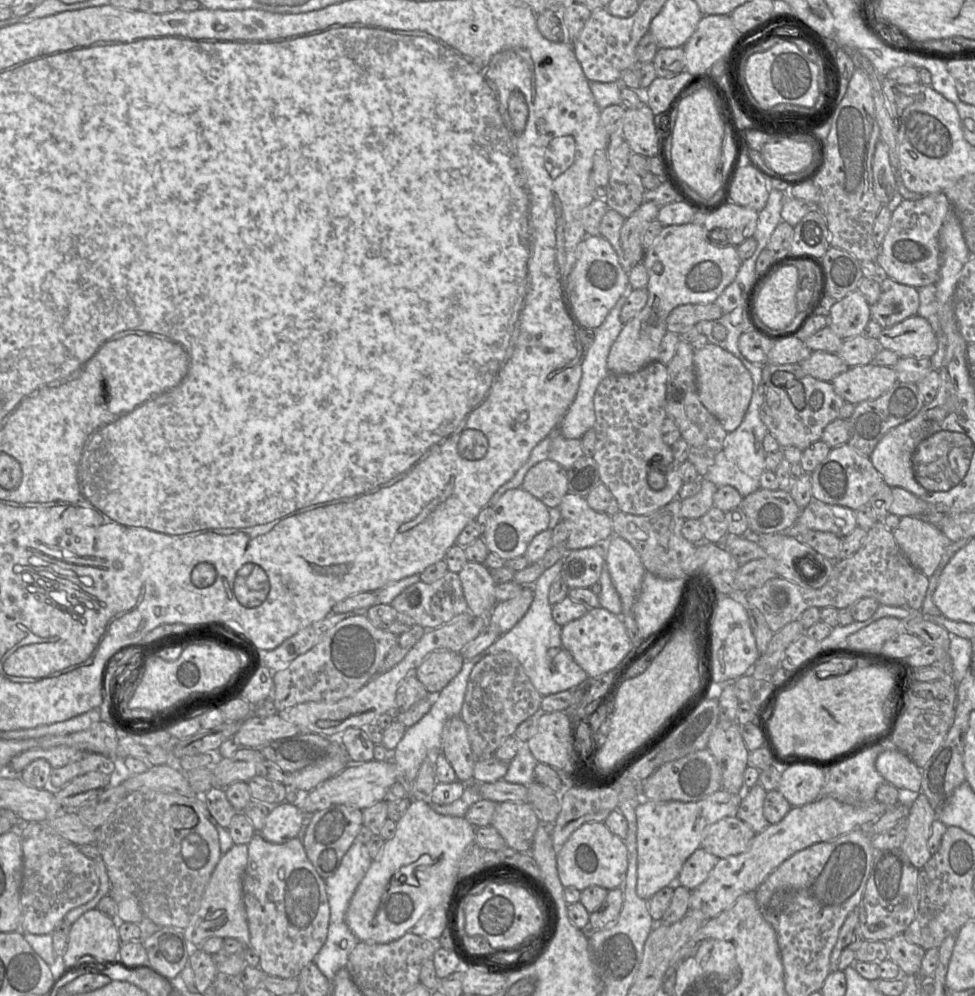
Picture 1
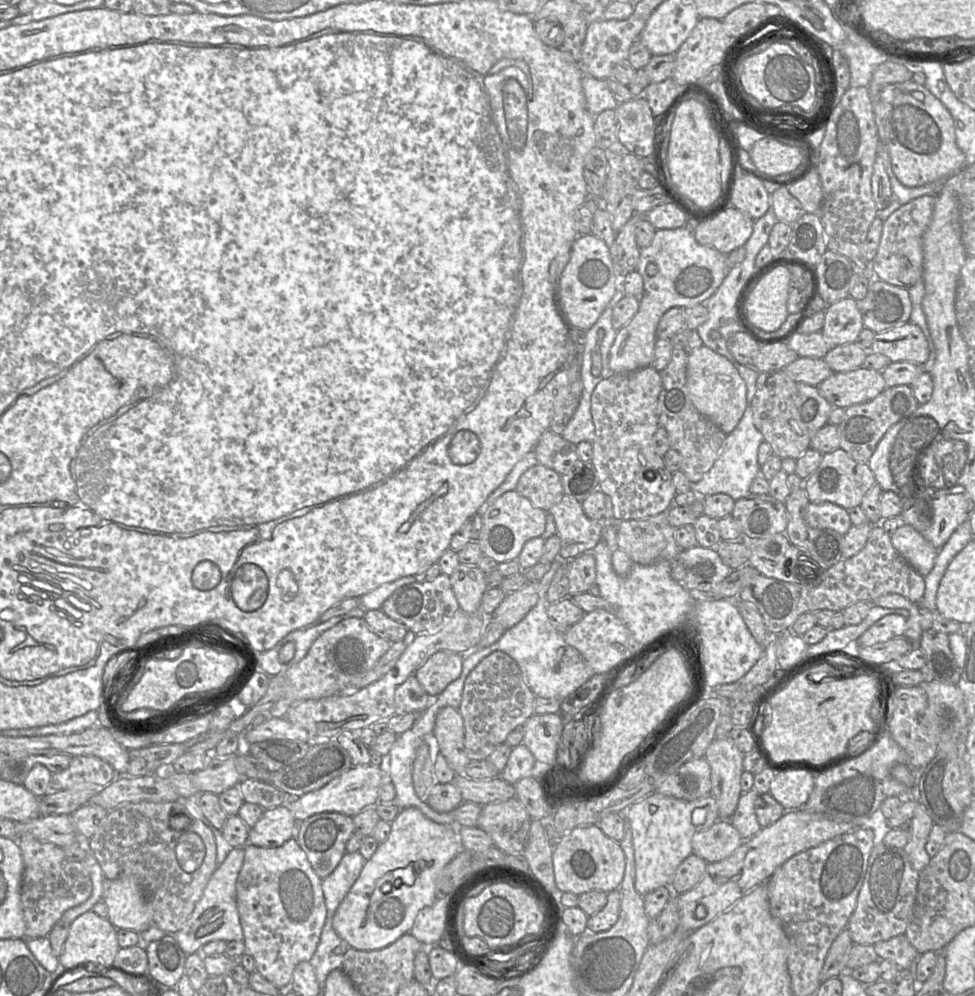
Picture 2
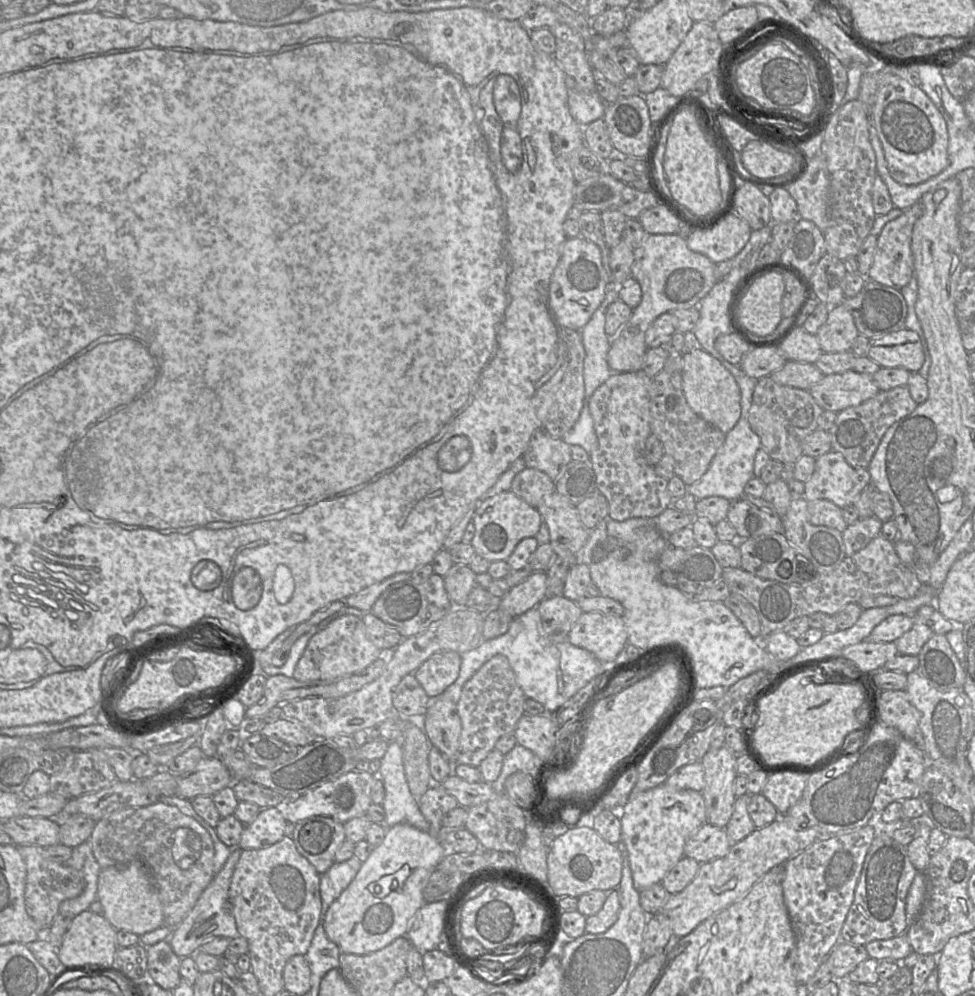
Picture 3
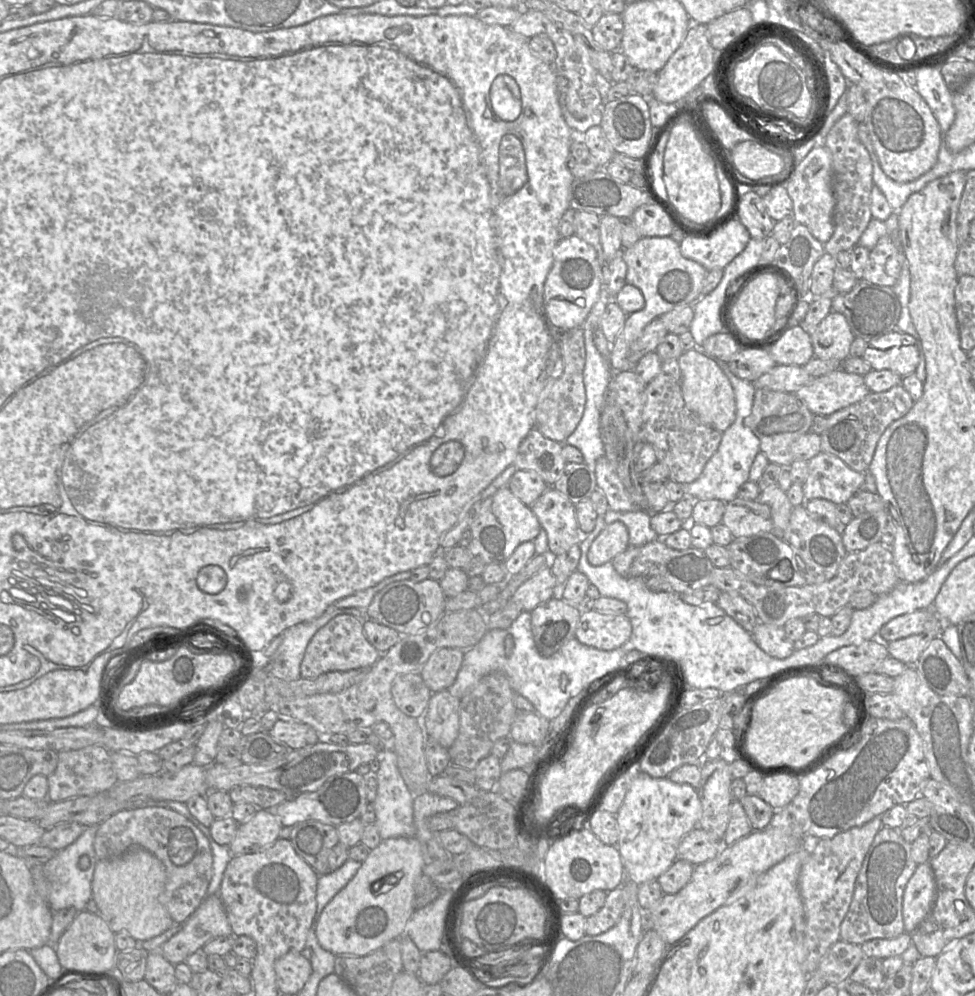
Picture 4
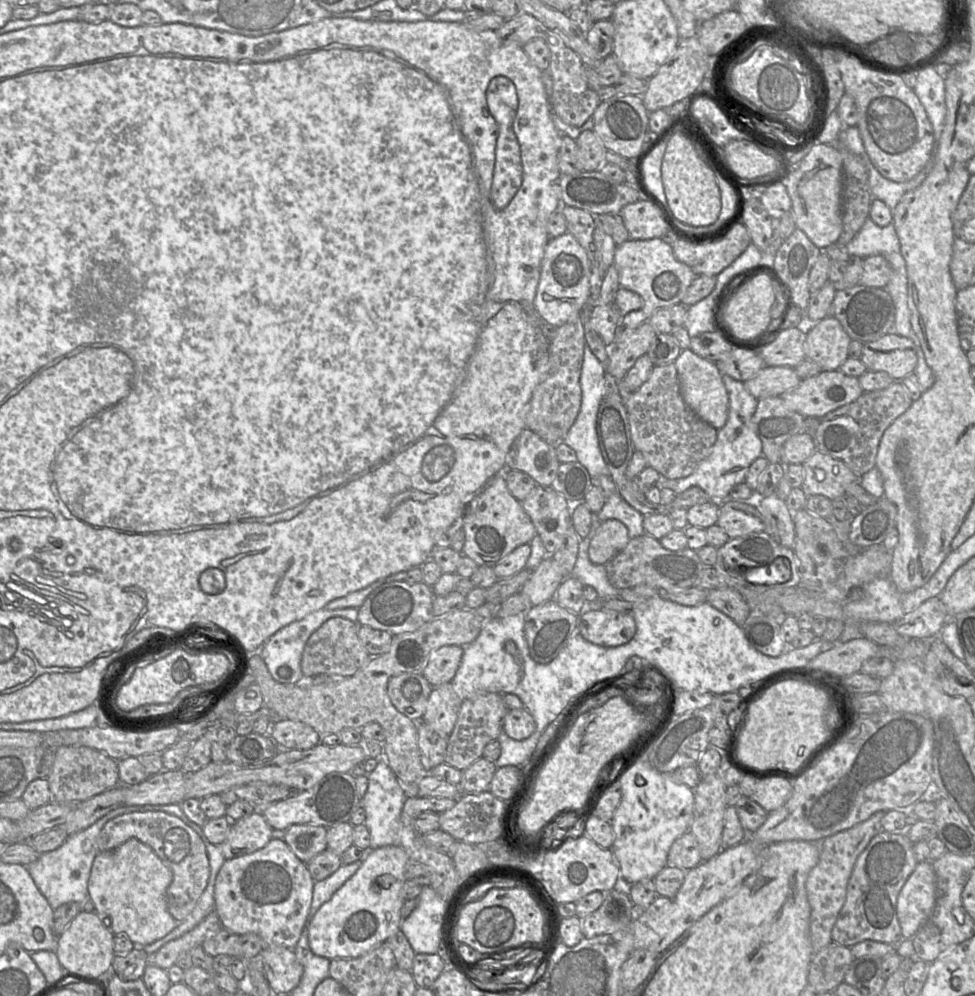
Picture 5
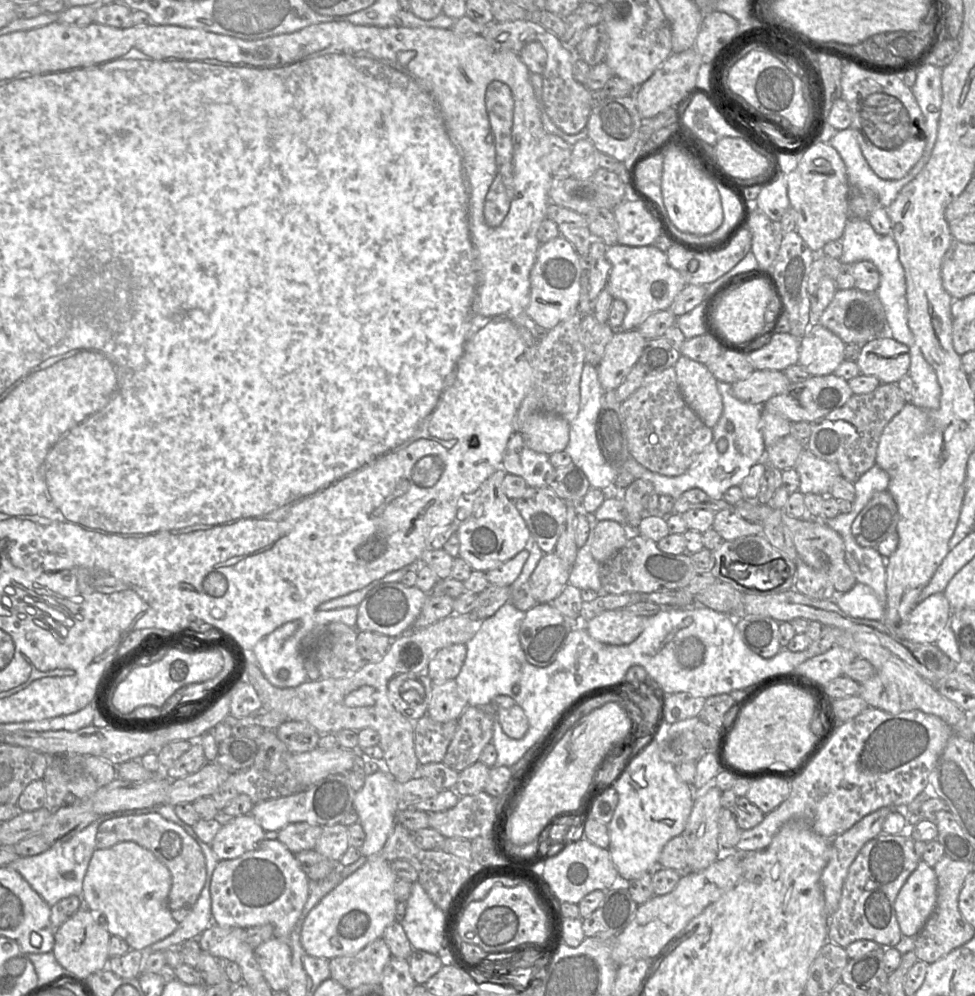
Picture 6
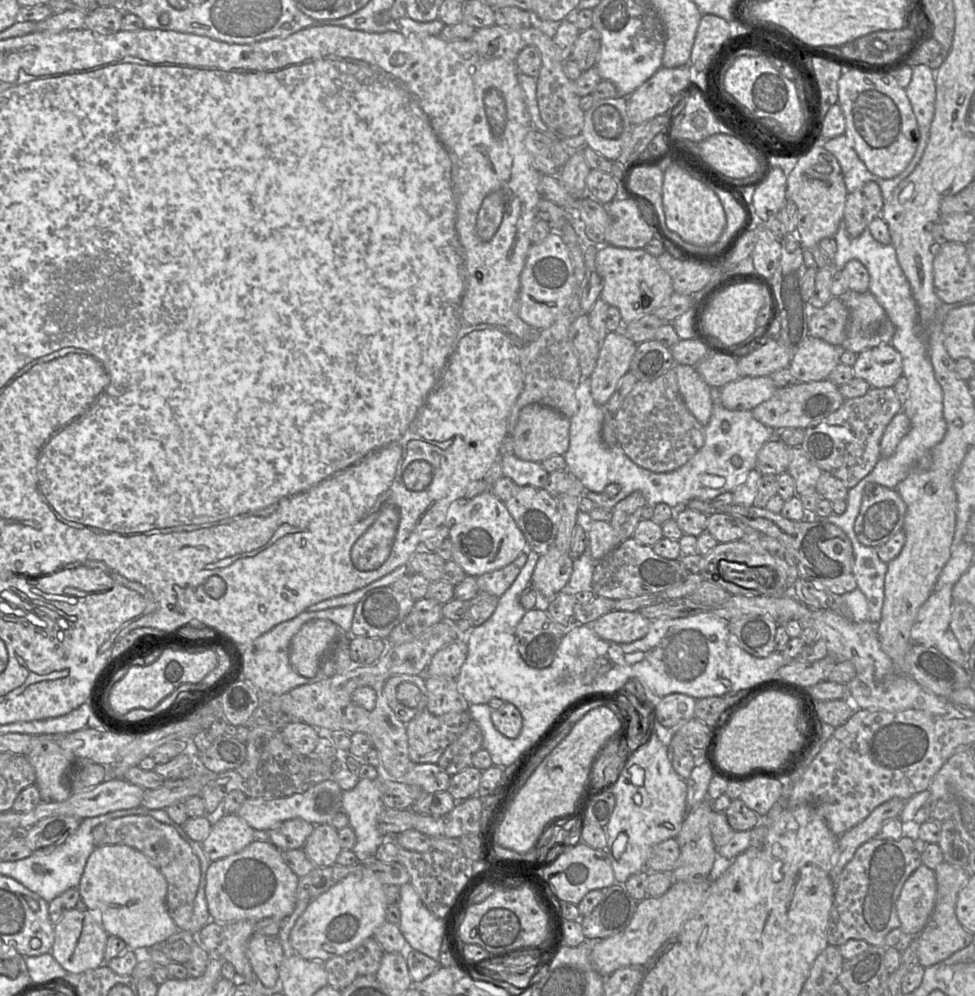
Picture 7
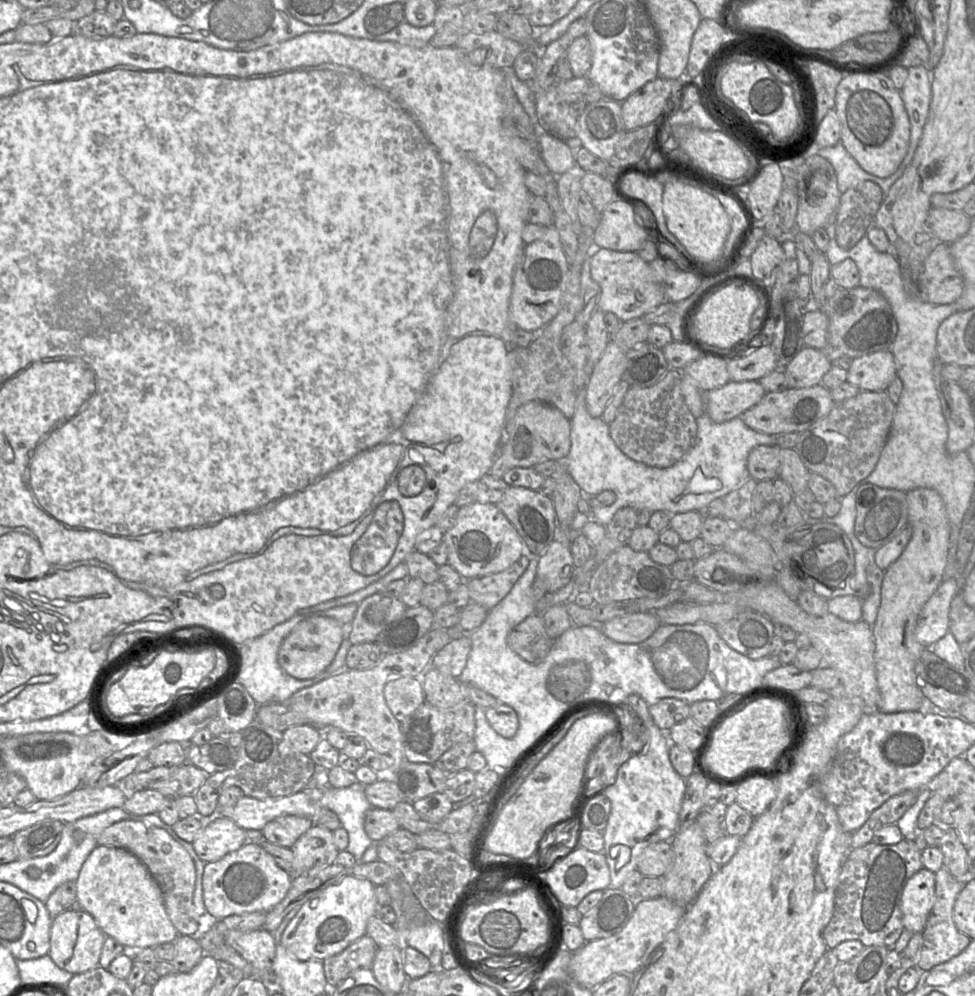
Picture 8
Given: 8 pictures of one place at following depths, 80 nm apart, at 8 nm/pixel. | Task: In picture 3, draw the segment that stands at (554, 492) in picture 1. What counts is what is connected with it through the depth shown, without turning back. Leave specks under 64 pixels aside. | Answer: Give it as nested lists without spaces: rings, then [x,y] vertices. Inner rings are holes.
[[[526,467],[514,477],[510,490],[537,508],[545,496],[555,491],[555,481],[536,468]]]

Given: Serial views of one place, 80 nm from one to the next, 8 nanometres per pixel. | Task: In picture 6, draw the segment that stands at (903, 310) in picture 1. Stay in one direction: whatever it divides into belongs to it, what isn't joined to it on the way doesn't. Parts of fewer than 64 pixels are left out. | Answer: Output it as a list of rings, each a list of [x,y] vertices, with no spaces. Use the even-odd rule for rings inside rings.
[[[856,288],[837,290],[833,300],[819,317],[814,317],[825,328],[837,335],[846,345],[863,345],[888,332],[886,313],[876,292],[866,292]]]

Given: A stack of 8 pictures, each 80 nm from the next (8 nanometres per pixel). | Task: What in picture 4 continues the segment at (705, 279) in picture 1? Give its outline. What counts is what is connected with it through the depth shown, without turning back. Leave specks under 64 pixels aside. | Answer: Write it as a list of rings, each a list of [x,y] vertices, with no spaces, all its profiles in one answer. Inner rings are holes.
[[[667,237],[640,238],[632,247],[623,249],[622,257],[627,265],[626,283],[637,287],[645,300],[644,307],[628,314],[625,323],[611,346],[609,361],[616,371],[634,371],[628,360],[630,347],[644,328],[655,318],[675,309],[693,305],[700,297],[707,270],[699,263],[685,258],[680,252],[680,243]]]

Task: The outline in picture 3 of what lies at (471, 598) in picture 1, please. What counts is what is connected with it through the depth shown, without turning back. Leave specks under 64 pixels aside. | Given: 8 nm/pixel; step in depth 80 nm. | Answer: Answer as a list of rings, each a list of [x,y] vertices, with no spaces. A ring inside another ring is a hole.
[[[453,564],[443,577],[445,589],[454,607],[465,607],[470,592],[476,586],[476,575],[468,565]]]

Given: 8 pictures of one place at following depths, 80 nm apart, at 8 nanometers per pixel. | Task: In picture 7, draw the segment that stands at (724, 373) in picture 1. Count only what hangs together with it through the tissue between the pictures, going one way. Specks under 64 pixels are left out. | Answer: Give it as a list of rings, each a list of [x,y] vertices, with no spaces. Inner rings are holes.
[[[675,364],[674,369],[678,389],[687,409],[703,426],[706,426],[713,407],[711,387],[694,366]]]

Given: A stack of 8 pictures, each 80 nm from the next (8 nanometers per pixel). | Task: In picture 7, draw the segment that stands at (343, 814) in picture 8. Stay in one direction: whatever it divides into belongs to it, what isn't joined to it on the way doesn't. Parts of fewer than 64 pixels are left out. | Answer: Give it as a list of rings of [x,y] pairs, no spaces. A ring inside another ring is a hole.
[[[360,779],[356,786],[342,794],[342,810],[349,818],[349,826],[356,835],[356,844],[352,848],[359,861],[375,856],[378,847],[383,842],[383,837],[378,829],[378,818],[386,809],[378,788],[378,779]]]

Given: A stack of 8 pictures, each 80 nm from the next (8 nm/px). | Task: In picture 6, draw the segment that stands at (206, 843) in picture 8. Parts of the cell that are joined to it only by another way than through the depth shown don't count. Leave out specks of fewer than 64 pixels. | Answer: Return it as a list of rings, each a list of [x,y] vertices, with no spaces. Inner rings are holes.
[[[251,814],[225,818],[210,846],[219,861],[235,859],[256,848],[265,832]]]

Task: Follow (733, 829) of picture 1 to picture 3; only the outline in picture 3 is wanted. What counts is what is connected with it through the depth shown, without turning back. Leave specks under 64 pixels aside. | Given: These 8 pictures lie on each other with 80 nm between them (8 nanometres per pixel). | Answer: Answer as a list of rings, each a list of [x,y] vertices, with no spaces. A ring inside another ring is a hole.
[[[707,822],[689,837],[684,856],[703,864],[725,856],[731,845],[725,828]]]

